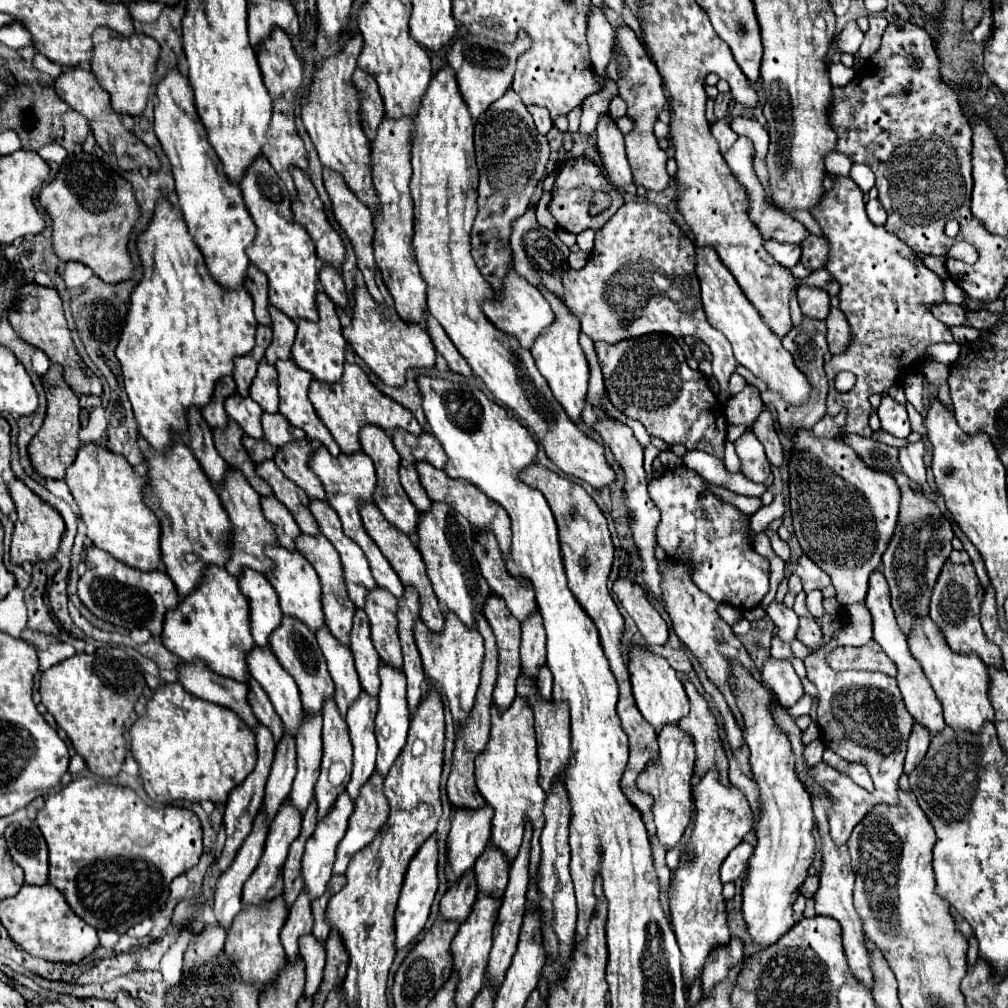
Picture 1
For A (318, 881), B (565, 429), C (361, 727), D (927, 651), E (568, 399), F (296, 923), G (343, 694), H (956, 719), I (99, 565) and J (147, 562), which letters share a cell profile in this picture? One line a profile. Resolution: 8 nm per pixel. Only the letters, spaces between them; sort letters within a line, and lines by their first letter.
A
B
C
D H
E
F
G
I
J

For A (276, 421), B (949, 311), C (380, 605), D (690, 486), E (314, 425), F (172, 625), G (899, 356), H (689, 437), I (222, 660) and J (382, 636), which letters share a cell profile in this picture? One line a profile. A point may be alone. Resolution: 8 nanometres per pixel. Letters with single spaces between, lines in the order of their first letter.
A
B
C J
D
E
F I
G
H

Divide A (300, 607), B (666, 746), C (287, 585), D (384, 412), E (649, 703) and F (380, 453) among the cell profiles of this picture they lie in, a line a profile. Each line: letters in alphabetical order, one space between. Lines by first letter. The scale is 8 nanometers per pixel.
A C
B
D
E
F

